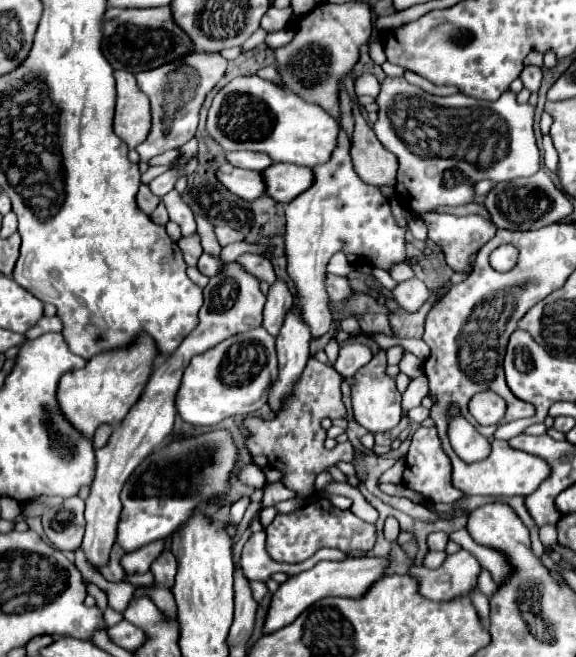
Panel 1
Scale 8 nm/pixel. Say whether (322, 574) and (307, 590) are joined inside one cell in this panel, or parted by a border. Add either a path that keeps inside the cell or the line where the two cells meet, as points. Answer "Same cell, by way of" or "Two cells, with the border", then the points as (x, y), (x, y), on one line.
Same cell, by way of (312, 589)

